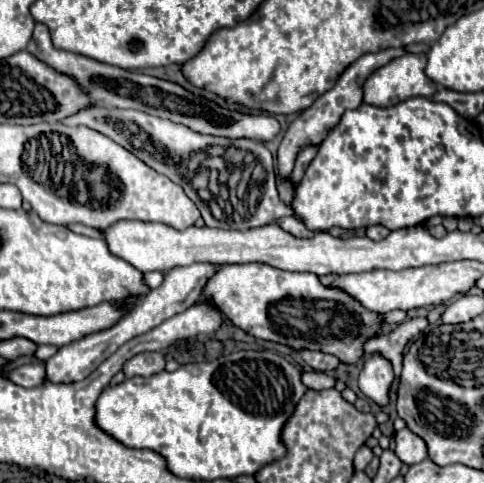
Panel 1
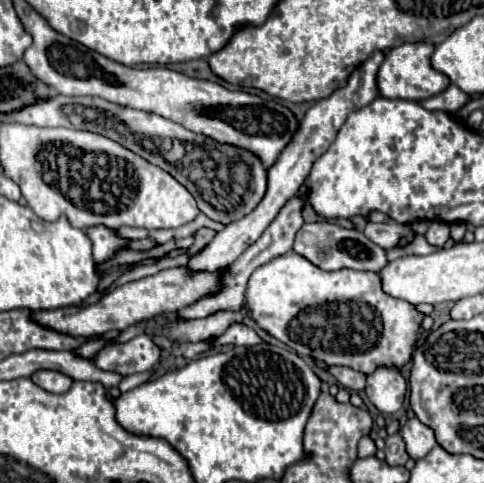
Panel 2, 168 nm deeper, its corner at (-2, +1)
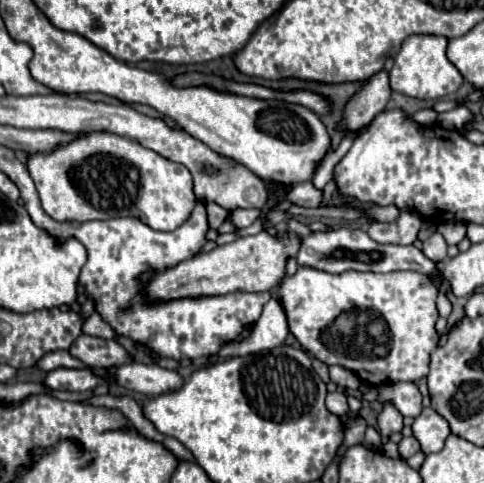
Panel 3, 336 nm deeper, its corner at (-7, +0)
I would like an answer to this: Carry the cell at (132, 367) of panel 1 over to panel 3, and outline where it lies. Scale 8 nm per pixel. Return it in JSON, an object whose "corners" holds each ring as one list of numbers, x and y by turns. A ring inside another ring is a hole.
{"corners":[[81,335,79,339,75,339,75,343,69,347,69,353,75,355,75,359,83,361,87,367,95,369,105,369,113,365,119,367,131,361,125,347,121,347,117,341,91,335]]}

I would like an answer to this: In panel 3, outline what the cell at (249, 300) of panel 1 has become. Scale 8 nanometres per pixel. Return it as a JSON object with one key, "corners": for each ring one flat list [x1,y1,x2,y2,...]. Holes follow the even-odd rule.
{"corners":[[299,267,293,277,285,277,279,285,277,299,283,303,287,313,289,331,297,337,301,347,327,365,341,365,359,375,365,385,385,385,395,381,411,381,427,377,431,353,437,347,439,335,435,331,437,313,437,287,427,283,427,275,417,271,393,271,393,273,359,273,345,271,331,275,325,271,315,271,311,267],[343,313,349,313,349,327,335,323]]}

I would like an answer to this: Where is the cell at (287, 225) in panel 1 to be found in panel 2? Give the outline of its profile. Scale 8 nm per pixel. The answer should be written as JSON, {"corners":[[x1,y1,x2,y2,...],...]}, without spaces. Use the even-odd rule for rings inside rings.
{"corners":[[314,222,314,224,304,224,294,242,294,252,308,258,312,264,316,264,322,270,342,270,342,268,352,268,352,270,370,270,378,272,386,266,386,250,370,242,362,232,342,228,332,222]]}

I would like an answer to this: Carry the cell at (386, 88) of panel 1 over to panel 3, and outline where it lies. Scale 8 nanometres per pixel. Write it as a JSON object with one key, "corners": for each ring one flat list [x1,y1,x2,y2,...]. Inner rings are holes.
{"corners":[[411,35,403,41,401,51,395,57,395,65,389,71,391,89,405,93,409,97,417,99,439,99,453,91,457,91,463,85,463,75,457,71,457,67,447,59,447,37,439,35]]}

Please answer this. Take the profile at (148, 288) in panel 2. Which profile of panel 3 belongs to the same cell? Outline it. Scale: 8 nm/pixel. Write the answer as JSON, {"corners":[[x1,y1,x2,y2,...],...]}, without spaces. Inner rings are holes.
{"corners":[[265,229,257,235,239,237,233,243,215,247,209,253,199,253,189,261,179,263,165,273,153,277,145,295,151,301,171,301,181,297,203,297,203,295,227,295,233,291,271,291,279,285,285,275,285,265,299,253,301,237,287,231,281,235,269,235]]}

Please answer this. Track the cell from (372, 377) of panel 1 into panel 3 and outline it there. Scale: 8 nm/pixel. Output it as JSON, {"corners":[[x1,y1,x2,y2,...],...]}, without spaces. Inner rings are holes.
{"corners":[[393,383,379,387,379,401,391,401,401,415,407,417,417,417,421,413,421,399,421,391,415,383]]}

